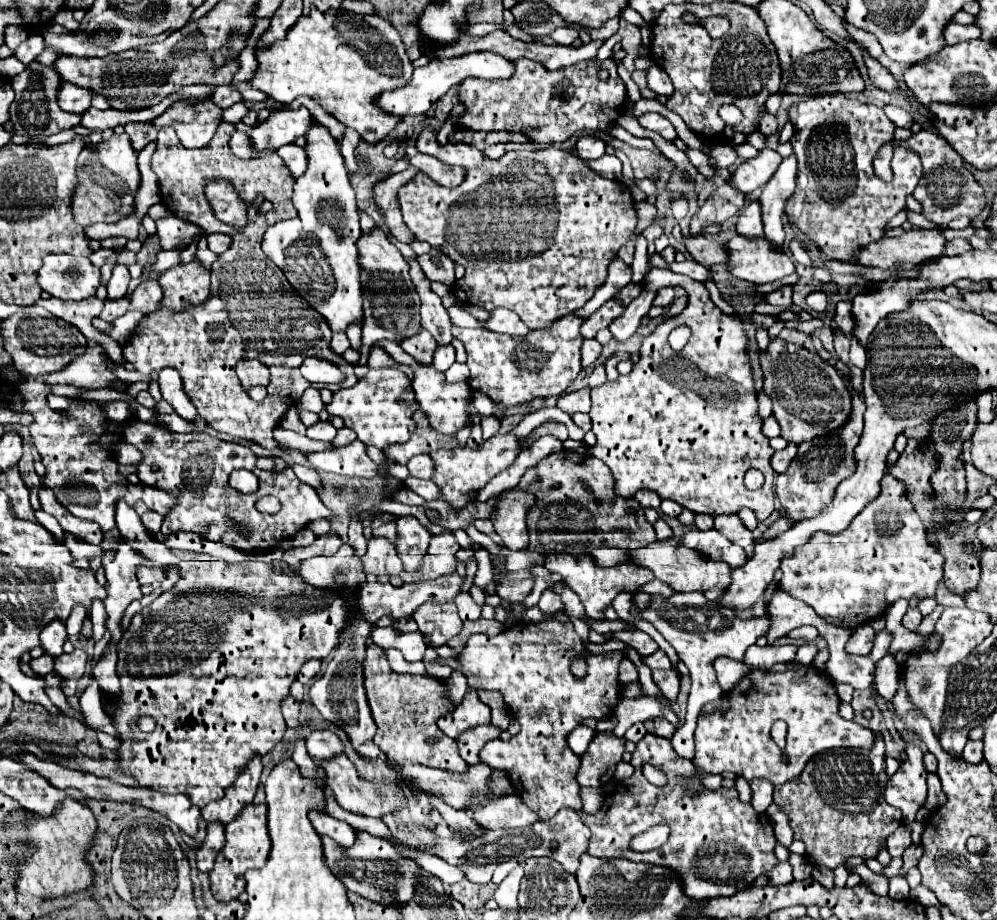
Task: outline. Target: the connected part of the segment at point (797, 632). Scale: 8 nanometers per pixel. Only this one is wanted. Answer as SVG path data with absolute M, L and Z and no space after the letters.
M808 625L792 630L788 636L793 639L804 639L806 641L811 641L817 638L819 633L815 627Z

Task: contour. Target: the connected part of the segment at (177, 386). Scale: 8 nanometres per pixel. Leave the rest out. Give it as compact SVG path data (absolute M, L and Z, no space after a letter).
M165 367L163 371L159 371L159 387L161 387L163 399L173 405L177 415L181 415L183 419L189 419L189 421L197 417L197 409L191 407L189 397L183 391L183 381L173 367Z

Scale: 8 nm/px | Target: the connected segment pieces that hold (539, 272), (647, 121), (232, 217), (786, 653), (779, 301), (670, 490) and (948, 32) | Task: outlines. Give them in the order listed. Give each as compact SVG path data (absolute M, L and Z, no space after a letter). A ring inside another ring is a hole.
M431 125L417 135L415 147L425 155L433 155L447 165L459 165L467 171L457 189L427 191L427 181L421 179L421 175L415 175L415 179L399 189L403 221L415 239L427 241L465 267L465 277L453 285L453 293L461 303L487 311L505 307L515 311L527 327L545 329L593 297L595 289L607 279L609 261L635 231L637 213L629 187L621 181L595 175L583 159L567 151L547 147L539 151L509 151L501 159L489 159L469 143L449 141L441 145Z
M645 113L645 115L637 117L637 121L639 121L641 127L651 129L651 131L657 131L657 133L659 133L663 139L667 139L667 141L671 141L671 139L677 137L673 125L671 125L663 115L659 115L659 113Z
M213 181L205 187L207 199L215 211L215 215L223 221L229 223L237 229L245 227L245 203L241 197L235 193L233 185L229 181Z
M751 645L747 651L745 651L745 665L749 669L771 669L773 665L777 663L785 663L785 661L791 661L795 659L795 653L797 653L797 647L795 645L779 645L779 647L773 647L773 645Z
M783 285L767 295L767 303L787 307L787 305L791 305L791 293L793 293L793 285Z
M651 269L645 275L643 289L656 293L661 287L676 286L676 281L677 285L681 285L681 287L689 293L689 303L687 303L687 307L685 307L679 315L665 317L665 319L657 325L657 329L655 329L649 337L643 339L641 353L639 353L641 359L633 365L633 371L631 371L629 375L619 375L615 381L607 381L605 385L591 389L591 401L593 401L593 405L591 405L591 413L589 413L589 415L591 415L591 419L593 419L593 433L595 433L595 437L597 437L597 443L595 443L595 447L589 449L589 455L597 457L597 459L601 459L605 465L609 465L609 469L613 471L613 477L615 477L615 481L617 481L615 491L617 491L617 495L621 495L621 497L633 497L639 489L645 487L645 489L657 491L663 499L673 499L673 501L677 501L681 507L691 509L693 513L707 513L707 515L713 515L713 517L715 517L715 515L733 515L733 513L737 513L741 507L749 507L749 509L755 511L755 515L757 515L759 521L765 521L765 519L773 513L773 479L775 479L775 473L773 473L773 467L771 467L769 459L771 459L771 455L773 455L775 451L771 449L769 439L761 433L761 419L759 419L759 415L757 415L757 395L755 395L753 379L751 379L751 365L749 365L749 359L747 359L747 355L745 355L747 341L745 341L743 327L741 327L741 323L739 323L737 317L725 315L725 313L711 301L709 293L707 293L707 289L705 289L705 285L703 285L701 281L695 281L695 279L691 279L691 277L685 277L685 275L677 274L666 269ZM679 325L689 325L689 327L691 327L691 337L689 337L687 345L685 345L681 351L673 351L671 345L669 345L669 341L667 341L667 337L669 337L671 329L675 329L675 327L679 327ZM751 467L759 469L759 471L765 475L765 483L763 483L763 487L761 487L759 491L749 491L749 489L743 485L743 477L745 477L747 469L751 469Z
M949 23L949 27L945 27L945 45L955 45L961 41L971 41L981 37L981 31L977 25L957 25L957 23Z

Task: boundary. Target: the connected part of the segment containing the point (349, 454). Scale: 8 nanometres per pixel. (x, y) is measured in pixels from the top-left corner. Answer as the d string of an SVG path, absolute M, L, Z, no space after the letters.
M359 439L349 443L347 447L339 447L333 451L307 453L307 459L317 471L331 471L331 473L349 475L349 477L377 475L377 465L369 459L365 445Z

